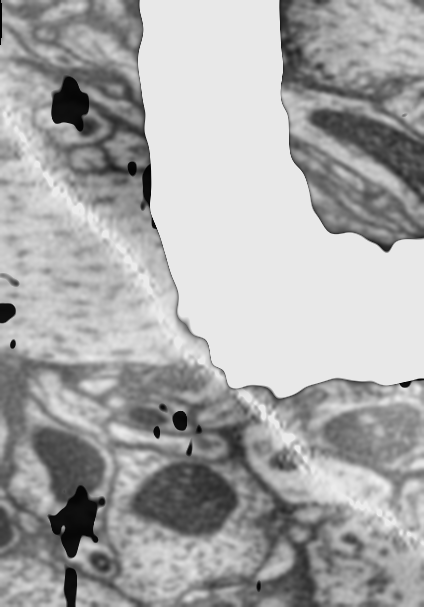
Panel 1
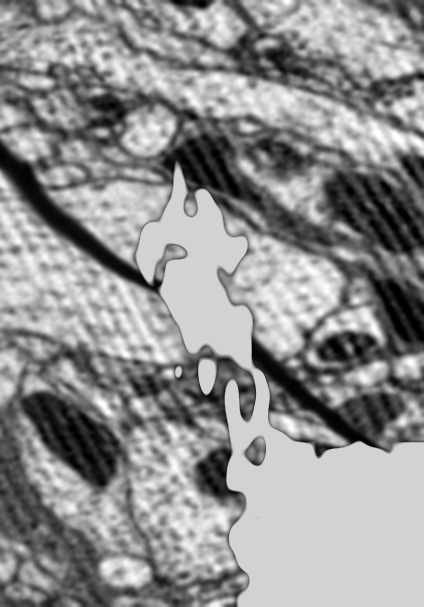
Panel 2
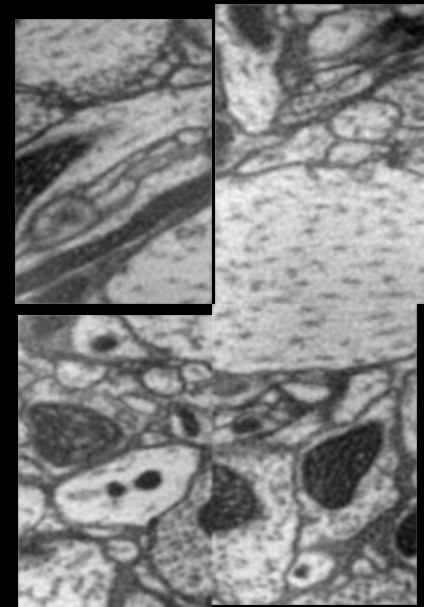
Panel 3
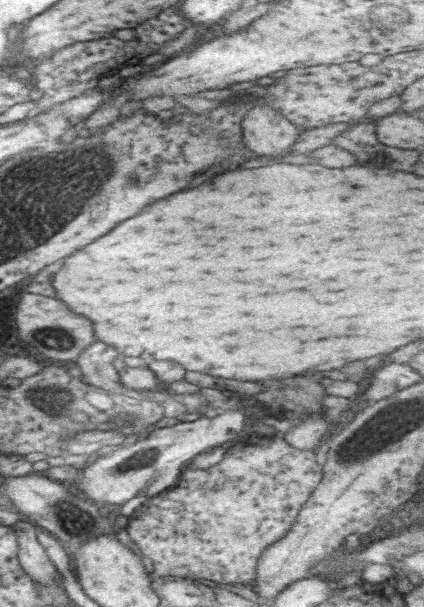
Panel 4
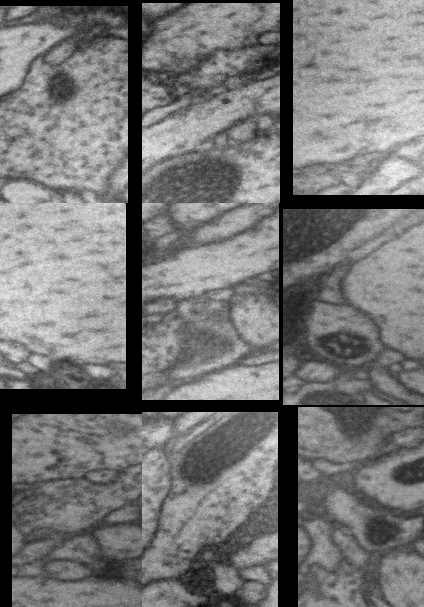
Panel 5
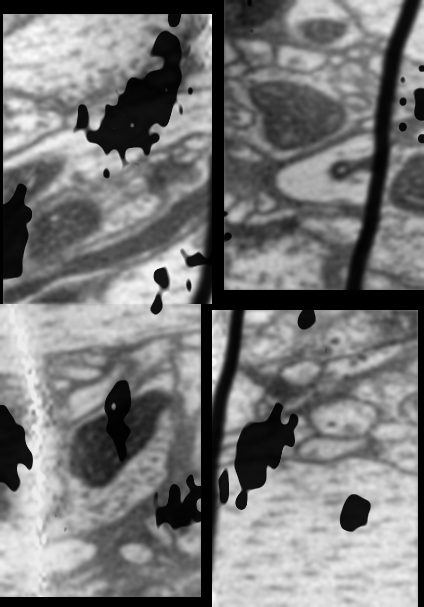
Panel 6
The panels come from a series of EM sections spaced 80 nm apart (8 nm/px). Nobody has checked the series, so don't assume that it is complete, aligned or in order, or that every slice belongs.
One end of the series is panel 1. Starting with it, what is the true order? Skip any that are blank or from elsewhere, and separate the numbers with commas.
1, 3, 6, 2, 5, 4

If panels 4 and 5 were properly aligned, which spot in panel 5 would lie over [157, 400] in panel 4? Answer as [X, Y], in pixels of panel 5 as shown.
[0, 384]

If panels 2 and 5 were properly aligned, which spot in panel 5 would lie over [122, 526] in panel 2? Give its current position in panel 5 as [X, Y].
[166, 546]

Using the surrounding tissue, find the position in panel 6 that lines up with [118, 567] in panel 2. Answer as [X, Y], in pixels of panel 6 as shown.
[70, 557]

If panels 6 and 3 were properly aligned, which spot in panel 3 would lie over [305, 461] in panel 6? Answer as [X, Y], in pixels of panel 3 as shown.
[333, 167]

